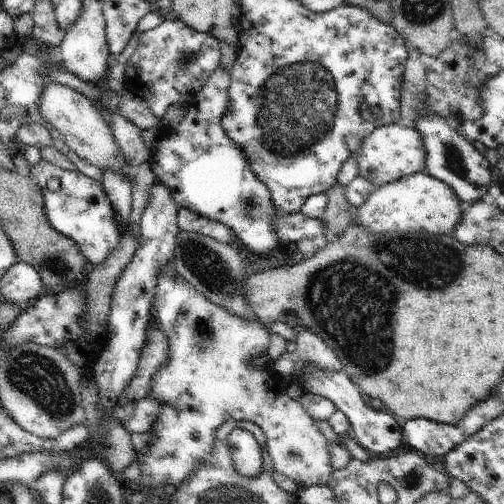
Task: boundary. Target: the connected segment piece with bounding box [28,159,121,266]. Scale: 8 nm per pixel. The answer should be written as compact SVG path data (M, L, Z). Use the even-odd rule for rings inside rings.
M40 159L28 172L42 189L45 200L45 213L50 223L59 233L71 238L78 247L86 262L98 266L116 248L121 234L117 227L117 220L110 198L105 193L99 180L90 178L76 169L65 171L47 160ZM58 178L60 190L49 190L48 180Z

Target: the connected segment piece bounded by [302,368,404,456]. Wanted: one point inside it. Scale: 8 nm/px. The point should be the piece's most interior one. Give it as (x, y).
(379, 431)

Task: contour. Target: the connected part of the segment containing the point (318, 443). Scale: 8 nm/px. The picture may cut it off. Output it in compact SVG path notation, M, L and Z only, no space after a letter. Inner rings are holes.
M172 260L168 261L157 274L157 285L155 295L153 296L151 318L152 323L150 327L160 330L160 332L163 332L164 336L166 336L171 348L171 358L169 362L154 375L151 381L151 392L149 395L161 402L161 413L153 424L153 428L150 430L156 433L157 439L148 447L146 455L143 458L142 478L141 483L139 483L142 488L144 486L152 486L154 488L164 487L165 484L172 484L172 486L177 488L182 481L185 481L186 477L189 477L193 473L196 467L200 466L202 461L205 461L209 457L210 451L213 449L213 442L215 441L215 430L219 429L222 424L228 421L250 421L262 428L267 438L267 450L272 459L274 473L280 473L281 475L291 478L295 483L298 483L302 489L314 485L324 486L327 484L334 470L330 465L329 447L327 446L328 441L326 437L324 437L320 429L314 425L315 420L305 411L302 404L288 396L286 390L289 384L283 379L283 376L280 376L280 373L273 371L272 364L270 364L270 366L262 364L258 367L255 366L257 356L262 353L266 355L268 346L270 346L269 331L263 325L262 321L259 320L258 316L256 319L244 319L237 315L231 315L229 311L216 306L213 302L204 298L204 296L174 268L174 262Z

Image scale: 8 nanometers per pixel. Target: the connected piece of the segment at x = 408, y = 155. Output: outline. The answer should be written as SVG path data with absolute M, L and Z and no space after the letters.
M398 122L384 125L371 132L356 154L359 174L379 186L423 172L426 157L425 142L419 130L414 127L402 126Z

